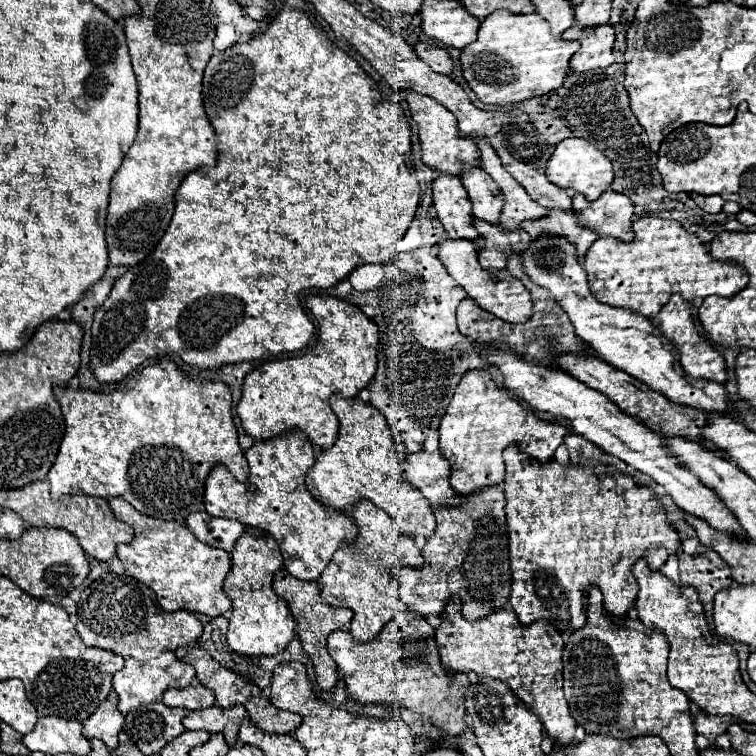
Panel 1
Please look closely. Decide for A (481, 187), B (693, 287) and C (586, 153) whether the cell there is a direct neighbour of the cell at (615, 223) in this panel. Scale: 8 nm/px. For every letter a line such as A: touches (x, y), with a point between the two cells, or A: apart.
A: apart
B: touches (622, 240)
C: touches (590, 200)

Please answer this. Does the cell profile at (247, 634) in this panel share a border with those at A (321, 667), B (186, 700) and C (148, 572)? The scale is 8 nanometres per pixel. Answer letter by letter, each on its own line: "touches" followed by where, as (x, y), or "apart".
A: touches (285, 601)
B: apart
C: touches (223, 583)

